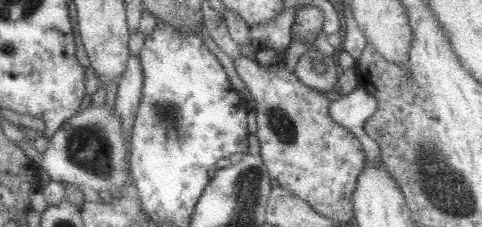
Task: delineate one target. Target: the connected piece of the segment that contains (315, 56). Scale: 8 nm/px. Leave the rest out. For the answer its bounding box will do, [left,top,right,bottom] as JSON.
[294,51,340,91]

